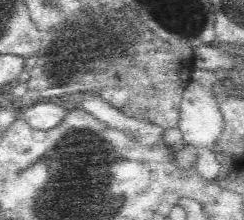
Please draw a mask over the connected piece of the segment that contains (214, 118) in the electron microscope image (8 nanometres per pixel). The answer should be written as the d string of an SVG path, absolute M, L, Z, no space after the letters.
M190 80L185 85L178 120L185 143L193 147L212 148L223 130L219 101L209 84Z

